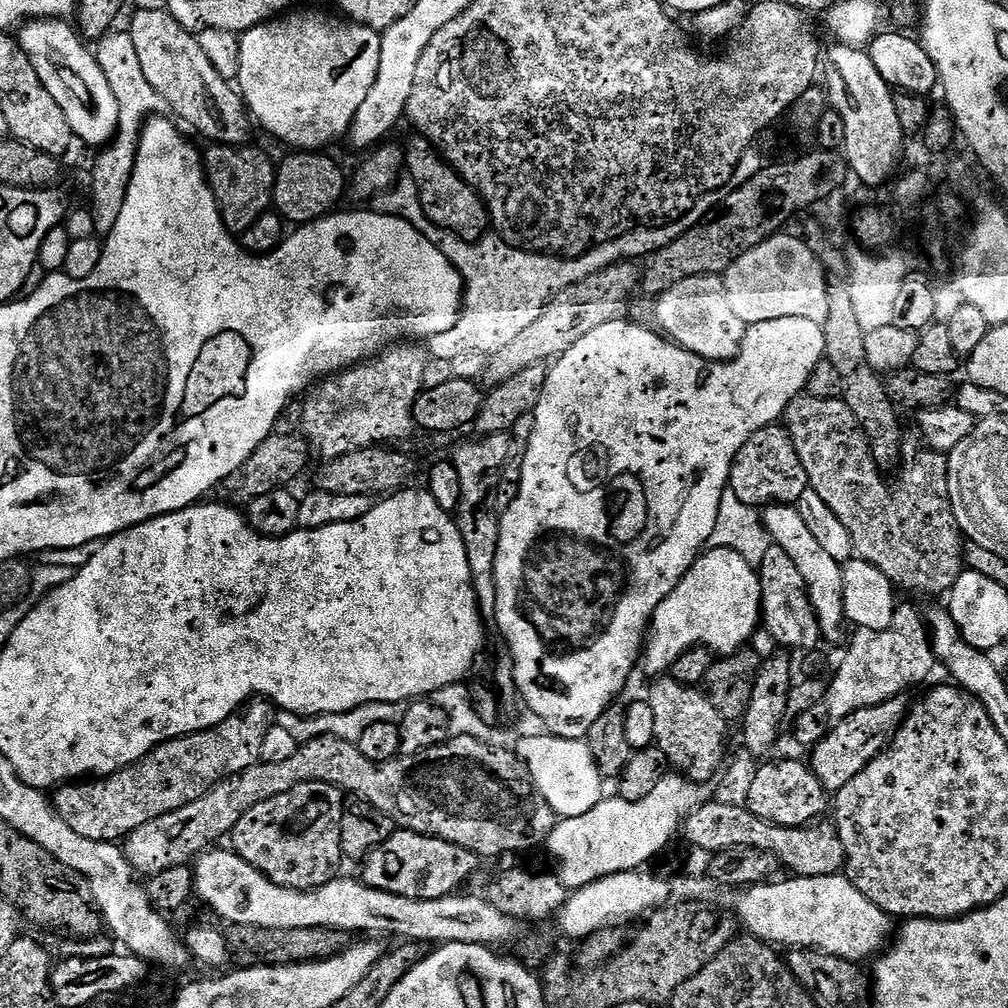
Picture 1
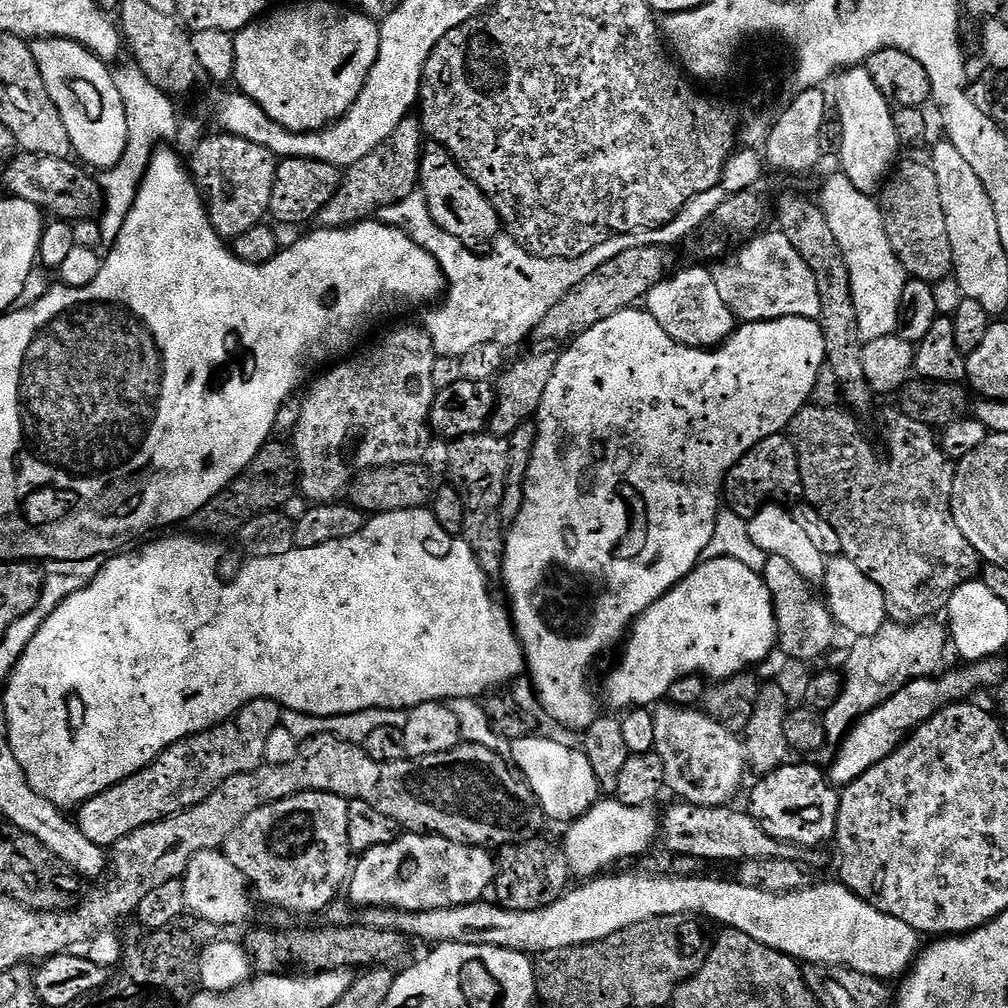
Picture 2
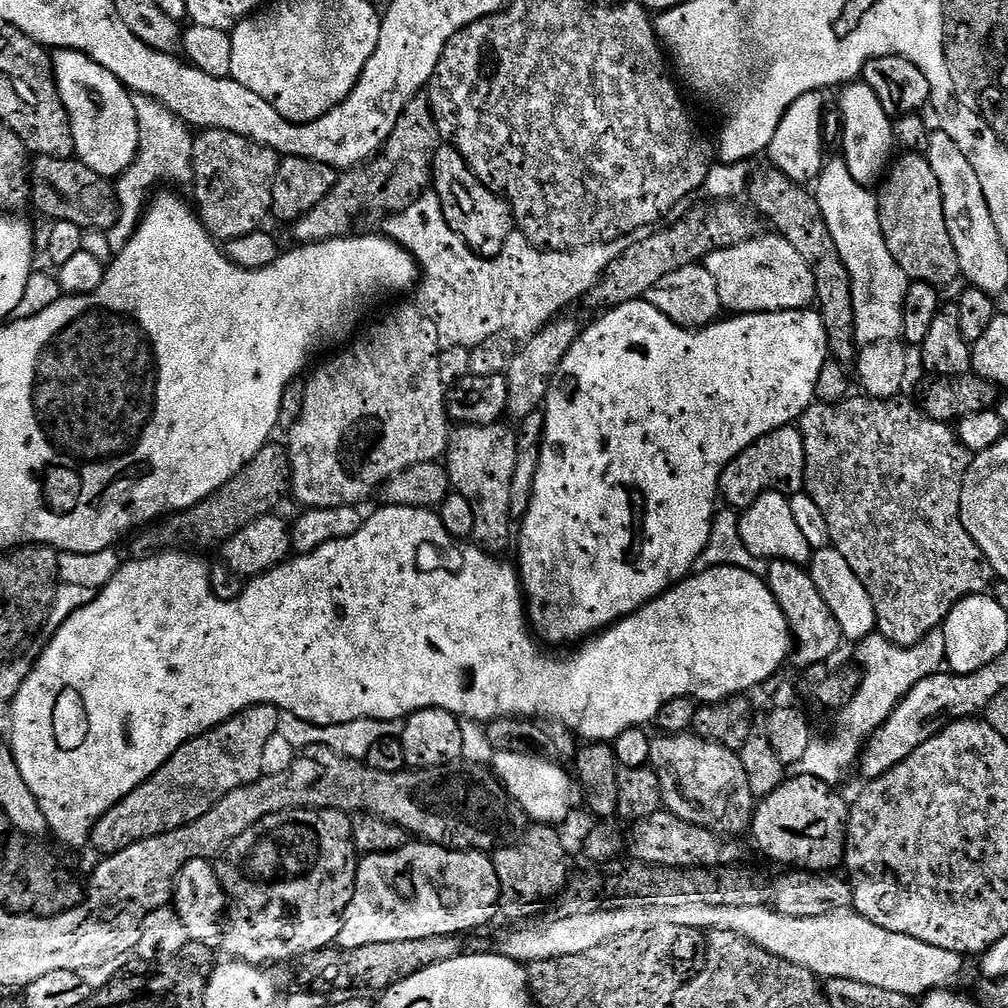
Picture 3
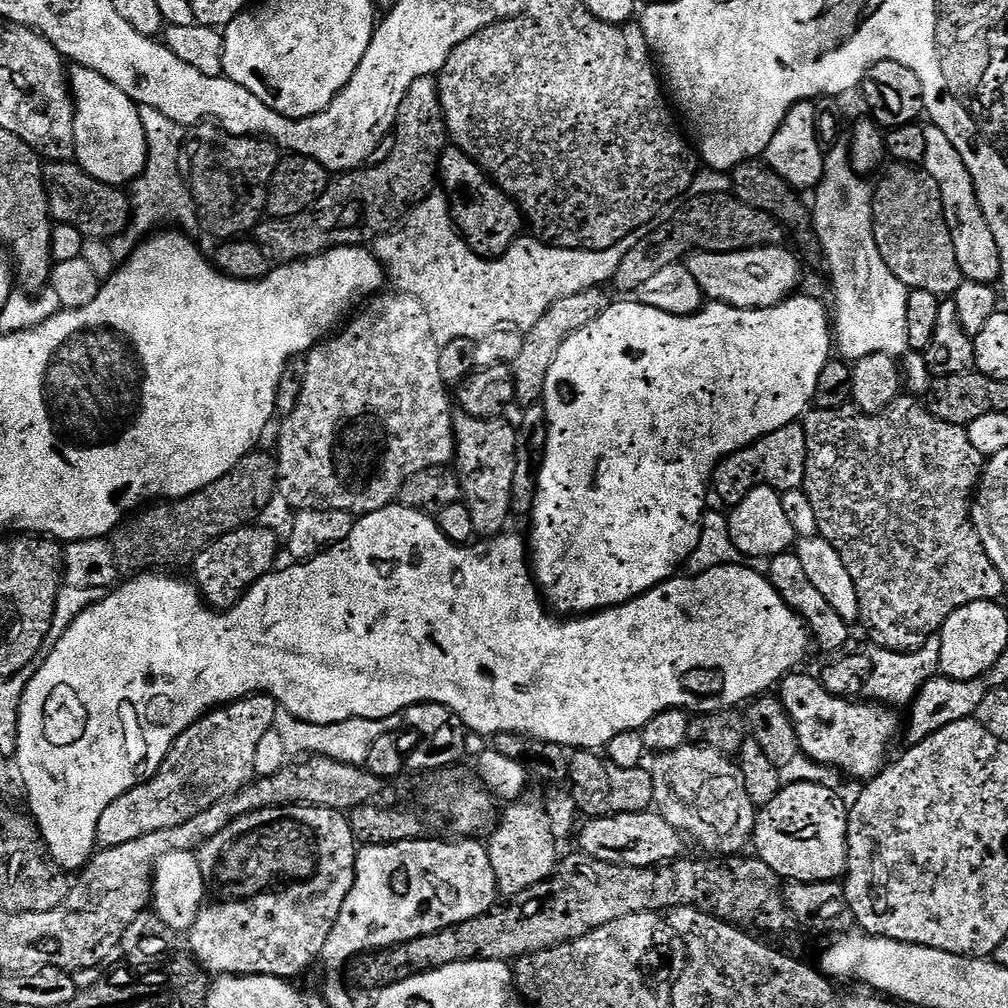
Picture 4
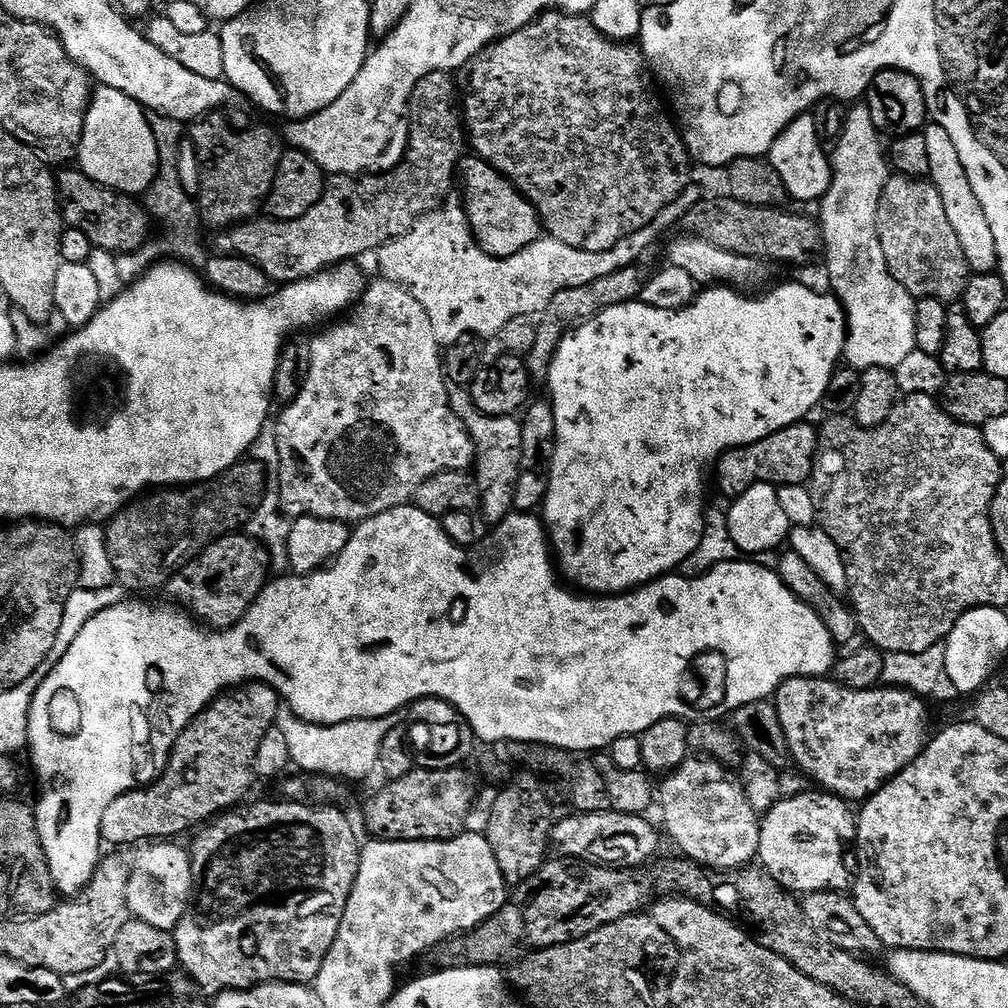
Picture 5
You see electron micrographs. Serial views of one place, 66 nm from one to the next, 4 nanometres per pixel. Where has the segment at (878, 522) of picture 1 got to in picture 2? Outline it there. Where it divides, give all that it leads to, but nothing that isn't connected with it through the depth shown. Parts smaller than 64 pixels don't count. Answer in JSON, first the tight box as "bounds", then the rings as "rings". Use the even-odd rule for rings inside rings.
{"bounds":[790,402,982,624],"rings":[[[810,402],[803,406],[792,419],[790,435],[796,445],[796,453],[800,459],[800,483],[807,503],[814,505],[819,512],[828,519],[830,526],[834,526],[834,534],[838,534],[841,555],[846,556],[858,567],[860,572],[866,574],[882,590],[887,600],[888,618],[895,624],[916,624],[920,620],[927,620],[939,615],[948,607],[952,592],[967,581],[975,579],[982,570],[980,555],[966,542],[966,534],[958,530],[958,522],[954,522],[952,509],[952,495],[954,494],[954,478],[956,477],[956,464],[953,457],[945,452],[941,441],[932,433],[933,425],[925,422],[921,417],[909,414],[899,414],[888,424],[888,433],[884,436],[884,452],[879,452],[868,441],[864,428],[847,412],[847,407],[829,406]]]}

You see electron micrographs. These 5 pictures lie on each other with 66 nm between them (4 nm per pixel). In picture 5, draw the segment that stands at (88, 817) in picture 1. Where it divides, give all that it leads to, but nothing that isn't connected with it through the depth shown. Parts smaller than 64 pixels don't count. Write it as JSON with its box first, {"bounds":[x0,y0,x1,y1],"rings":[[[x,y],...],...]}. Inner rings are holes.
{"bounds":[101,682,281,846],"rings":[[[259,682],[236,686],[217,696],[188,723],[188,729],[176,739],[168,764],[155,782],[123,792],[114,798],[114,802],[110,802],[110,807],[102,817],[101,841],[105,845],[132,844],[131,846],[141,842],[164,842],[169,838],[180,838],[176,836],[190,831],[192,827],[195,829],[207,825],[213,818],[235,809],[252,788],[252,780],[256,776],[254,758],[258,754],[258,742],[262,742],[262,738],[266,738],[266,734],[275,725],[281,707],[279,694],[269,684]]]}

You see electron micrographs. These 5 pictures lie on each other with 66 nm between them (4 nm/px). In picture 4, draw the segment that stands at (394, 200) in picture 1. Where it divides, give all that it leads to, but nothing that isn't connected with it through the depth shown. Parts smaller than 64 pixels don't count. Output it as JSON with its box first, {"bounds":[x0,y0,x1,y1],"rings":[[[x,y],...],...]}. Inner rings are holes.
{"bounds":[374,190,639,342],"rings":[[[434,190],[417,204],[395,230],[385,232],[374,241],[376,259],[386,266],[387,275],[399,291],[407,296],[418,298],[422,306],[430,314],[430,322],[434,326],[436,339],[447,342],[452,339],[468,338],[481,340],[486,334],[505,326],[527,330],[558,302],[558,298],[566,298],[570,294],[578,294],[582,290],[590,290],[607,285],[613,279],[618,266],[630,250],[638,246],[639,235],[627,236],[628,244],[618,242],[606,250],[597,252],[583,248],[553,248],[542,240],[535,238],[518,238],[510,246],[505,256],[485,258],[478,255],[466,243],[459,228],[452,220],[452,207],[443,191]]]}

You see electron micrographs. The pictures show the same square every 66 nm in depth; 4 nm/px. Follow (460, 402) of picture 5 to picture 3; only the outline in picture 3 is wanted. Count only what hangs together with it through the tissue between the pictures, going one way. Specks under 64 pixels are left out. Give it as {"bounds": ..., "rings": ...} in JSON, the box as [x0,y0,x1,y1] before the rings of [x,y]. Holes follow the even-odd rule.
{"bounds":[446,423,518,554],"rings":[[[507,423],[461,424],[451,429],[446,453],[448,482],[455,491],[462,493],[474,509],[474,530],[471,539],[485,552],[504,554],[508,539],[514,536],[514,517],[510,510],[510,482],[514,482],[514,462],[518,462],[516,432],[507,428]]]}

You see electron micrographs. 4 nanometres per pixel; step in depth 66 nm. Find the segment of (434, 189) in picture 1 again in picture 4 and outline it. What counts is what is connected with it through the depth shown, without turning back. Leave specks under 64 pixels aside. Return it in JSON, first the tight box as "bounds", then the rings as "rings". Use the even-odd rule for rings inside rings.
{"bounds":[438,146,521,258],"rings":[[[455,146],[444,149],[438,180],[444,195],[448,197],[448,204],[452,207],[452,220],[472,250],[485,258],[505,256],[512,243],[521,235],[520,207],[497,184],[492,183],[488,173]]]}

